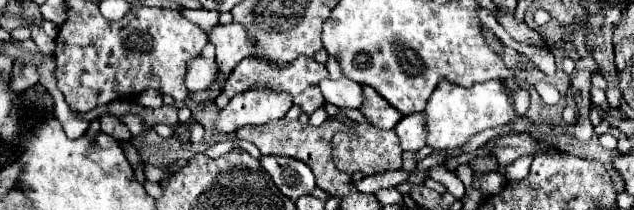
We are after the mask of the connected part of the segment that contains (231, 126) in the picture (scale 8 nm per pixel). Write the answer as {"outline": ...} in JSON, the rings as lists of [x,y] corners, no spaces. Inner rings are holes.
{"outline":[[[254,88],[236,94],[226,108],[218,112],[216,132],[234,134],[242,126],[264,126],[280,120],[292,106],[290,94],[274,88]]]}

